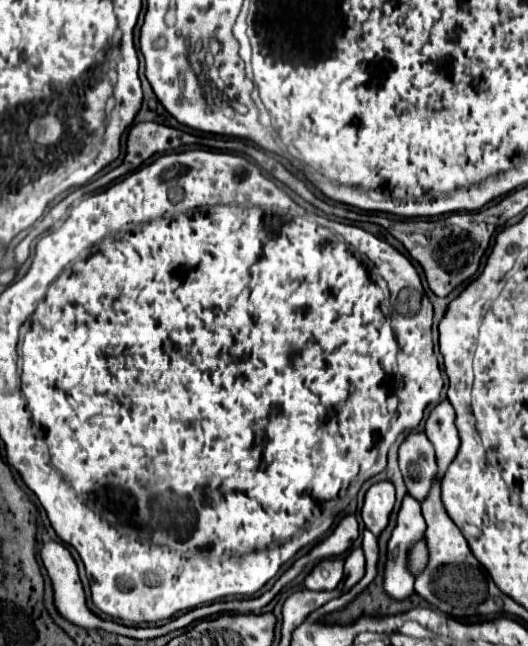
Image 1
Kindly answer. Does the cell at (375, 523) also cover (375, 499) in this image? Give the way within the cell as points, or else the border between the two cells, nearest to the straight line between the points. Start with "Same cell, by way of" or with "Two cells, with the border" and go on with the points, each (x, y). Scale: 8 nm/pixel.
Same cell, by way of (376, 511)

